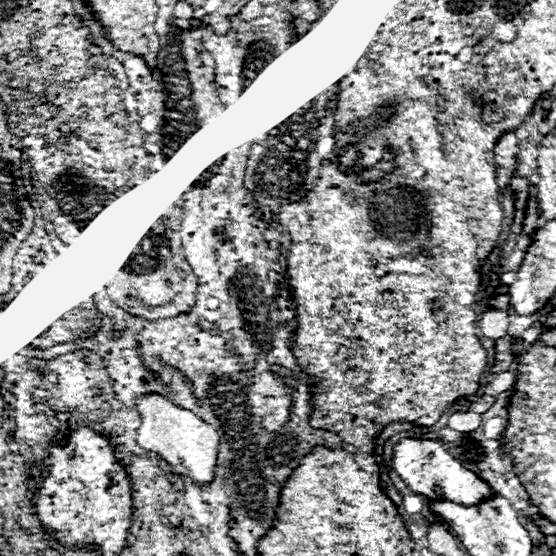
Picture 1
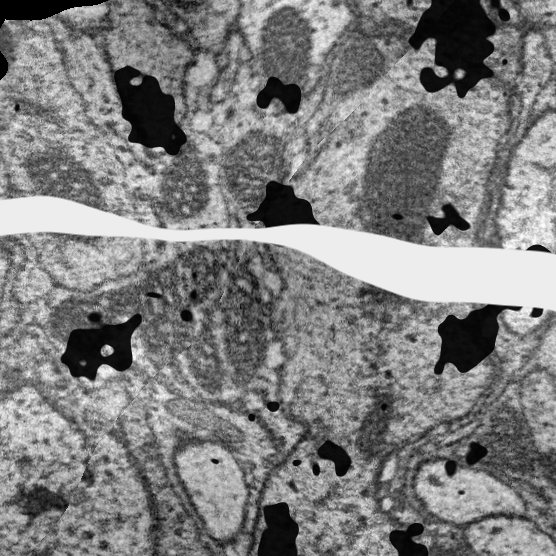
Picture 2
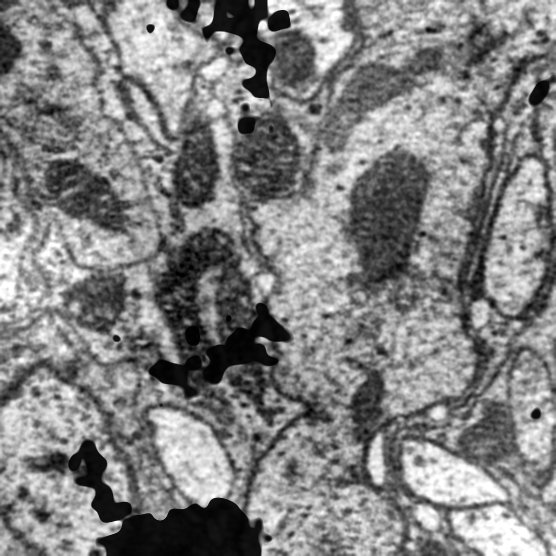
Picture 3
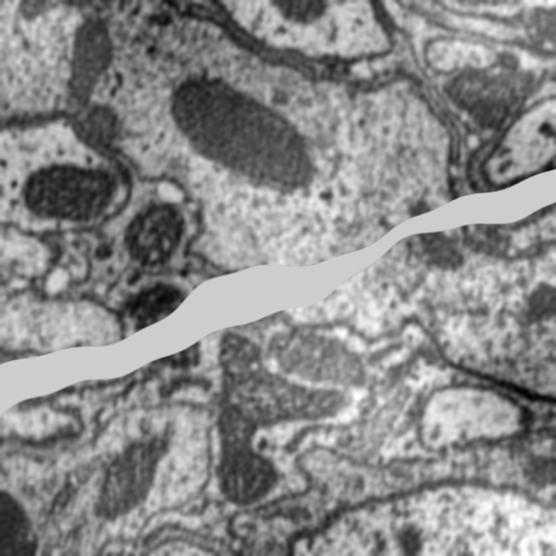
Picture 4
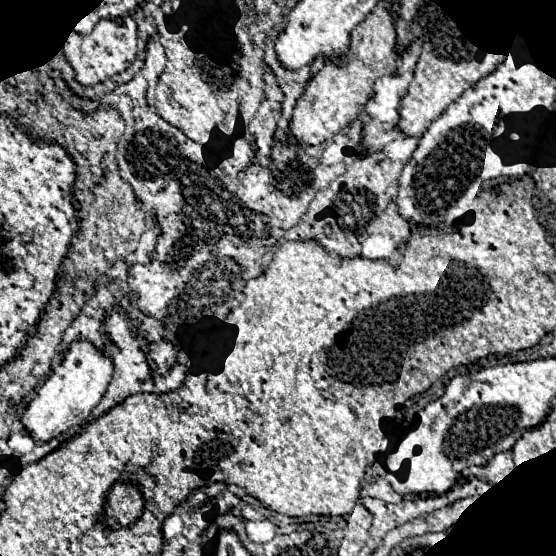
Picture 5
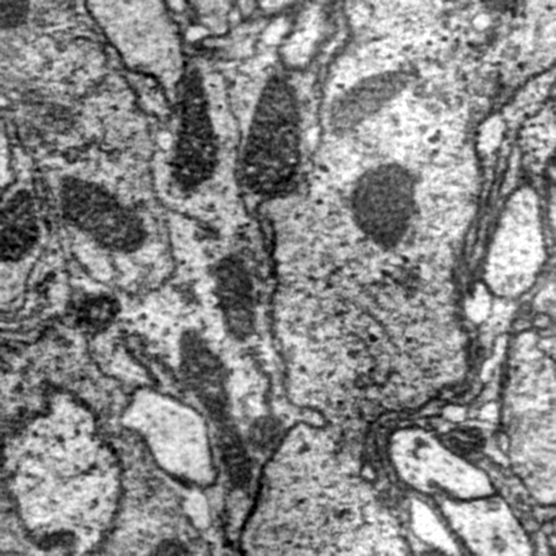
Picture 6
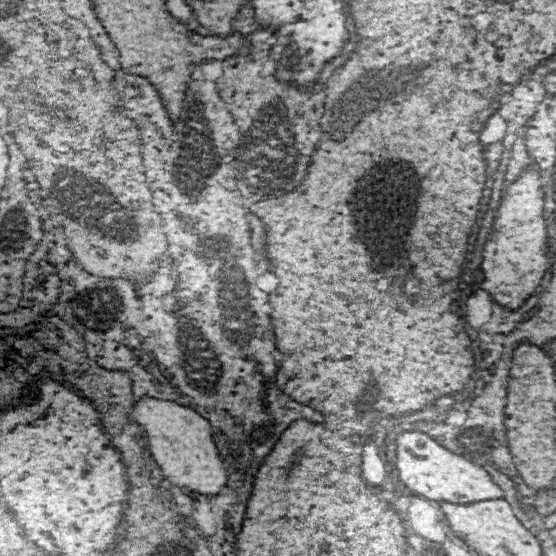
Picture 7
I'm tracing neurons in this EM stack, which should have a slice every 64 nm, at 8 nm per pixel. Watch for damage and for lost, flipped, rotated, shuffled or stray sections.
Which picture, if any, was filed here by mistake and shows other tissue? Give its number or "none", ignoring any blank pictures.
none

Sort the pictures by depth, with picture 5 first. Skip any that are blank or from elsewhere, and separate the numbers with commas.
5, 4, 2, 3, 7, 6, 1

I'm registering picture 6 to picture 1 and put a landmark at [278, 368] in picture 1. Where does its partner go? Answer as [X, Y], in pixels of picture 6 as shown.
[255, 345]

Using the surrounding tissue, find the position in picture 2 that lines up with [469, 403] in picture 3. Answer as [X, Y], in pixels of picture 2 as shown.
[479, 412]

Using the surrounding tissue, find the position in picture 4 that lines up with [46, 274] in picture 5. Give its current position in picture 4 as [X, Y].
[397, 502]

